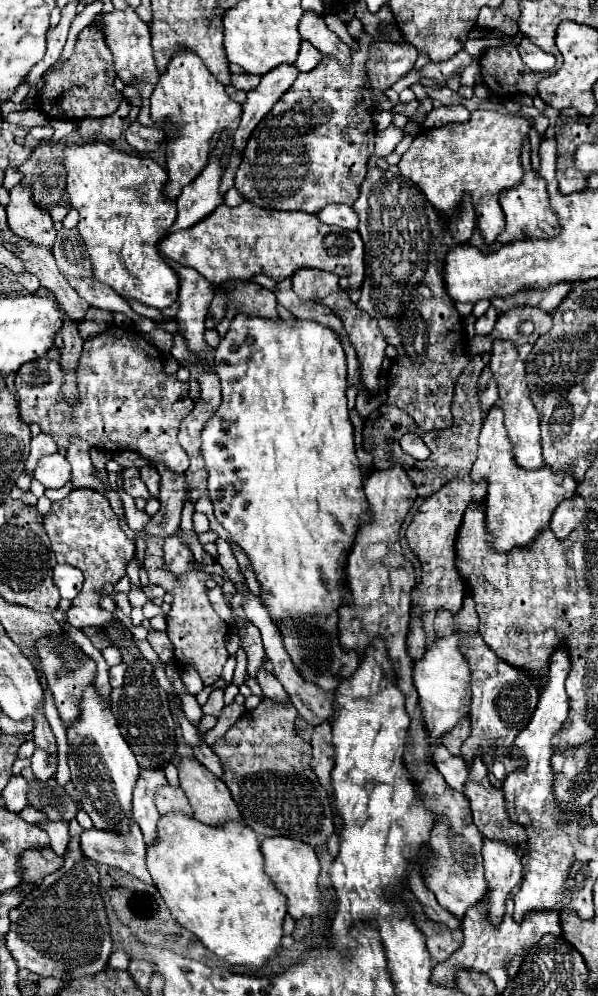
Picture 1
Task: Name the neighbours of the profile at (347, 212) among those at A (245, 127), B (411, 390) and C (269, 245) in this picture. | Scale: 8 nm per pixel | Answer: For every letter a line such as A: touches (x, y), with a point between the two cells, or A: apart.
A: apart
B: touches (356, 215)
C: touches (333, 225)

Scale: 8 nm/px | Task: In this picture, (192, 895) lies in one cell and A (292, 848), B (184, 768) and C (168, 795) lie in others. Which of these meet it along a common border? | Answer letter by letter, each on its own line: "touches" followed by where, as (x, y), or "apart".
A: touches (270, 878)
B: touches (214, 825)
C: touches (177, 812)

